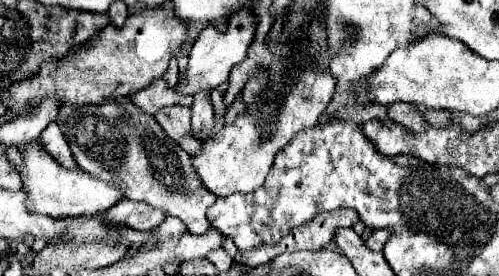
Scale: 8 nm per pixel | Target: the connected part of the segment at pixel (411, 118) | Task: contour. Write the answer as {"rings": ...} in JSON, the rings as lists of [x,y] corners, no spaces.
{"rings":[[[396,102],[396,104],[388,106],[388,118],[390,118],[392,122],[402,124],[404,128],[410,128],[412,132],[424,132],[426,120],[420,118],[420,114],[416,112],[416,108],[414,108],[412,104]]]}

